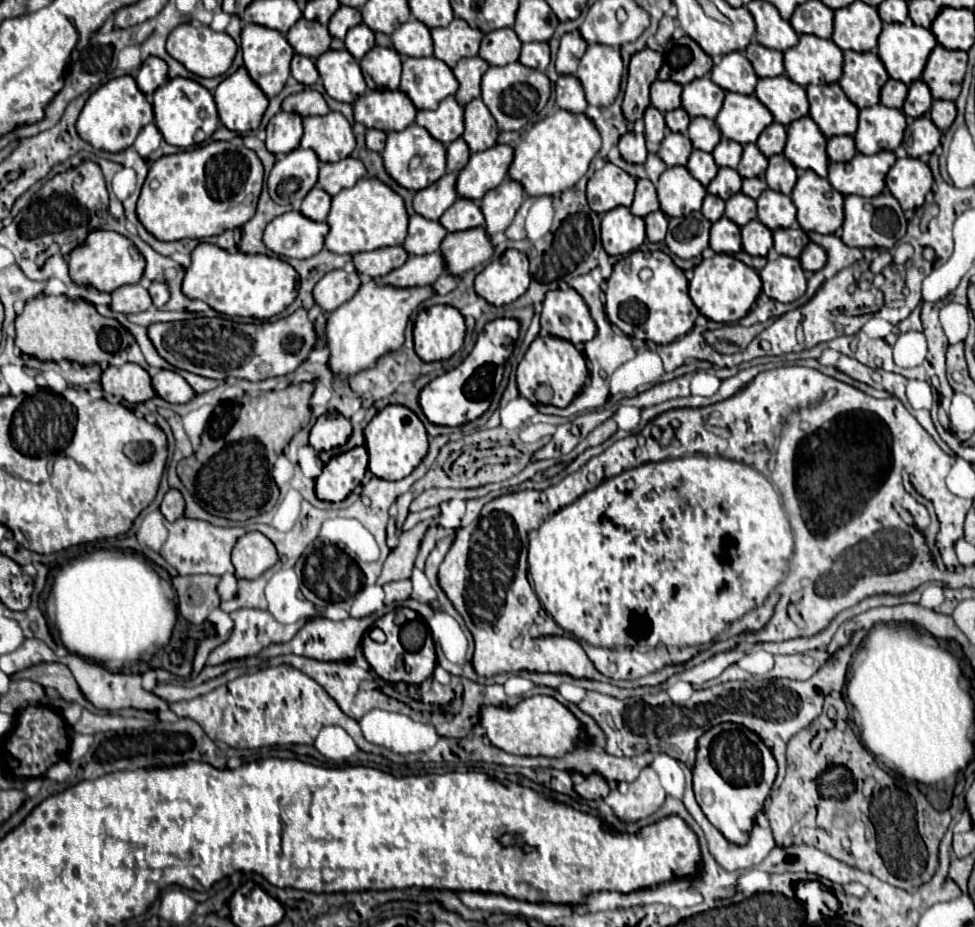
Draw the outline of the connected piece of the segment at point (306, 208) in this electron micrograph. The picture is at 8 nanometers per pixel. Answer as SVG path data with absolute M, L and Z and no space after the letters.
M313 187L303 199L299 211L311 221L325 221L329 215L329 207L331 207L331 197L323 189Z

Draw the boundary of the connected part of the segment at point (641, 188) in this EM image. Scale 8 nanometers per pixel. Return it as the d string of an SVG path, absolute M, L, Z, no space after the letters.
M639 179L637 181L637 191L635 191L635 201L631 205L631 213L637 217L645 217L651 211L659 209L659 199L655 185L649 179Z

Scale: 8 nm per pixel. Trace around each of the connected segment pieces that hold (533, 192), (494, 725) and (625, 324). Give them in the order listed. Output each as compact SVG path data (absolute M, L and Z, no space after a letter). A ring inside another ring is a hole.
M557 109L555 115L535 123L525 139L515 145L515 157L509 165L507 177L517 181L529 197L557 195L573 187L589 169L591 159L601 147L601 137L595 125L585 115L573 115Z
M547 695L521 699L515 707L481 707L479 727L483 727L485 737L489 737L495 747L513 755L563 757L575 749L575 739L583 739L581 723L573 717L573 713Z
M633 251L625 255L615 267L611 277L607 279L605 289L605 312L615 327L619 327L625 335L641 339L641 341L653 341L657 345L667 345L675 341L677 337L685 335L699 311L693 305L689 293L687 293L687 279L683 271L671 261L671 257L663 251L643 253ZM643 267L649 267L653 271L651 279L641 281L639 271Z

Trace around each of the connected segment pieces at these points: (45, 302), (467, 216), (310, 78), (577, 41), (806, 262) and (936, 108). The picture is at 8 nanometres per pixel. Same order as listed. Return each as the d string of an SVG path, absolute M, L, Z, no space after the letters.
M65 295L57 297L35 297L31 299L23 313L15 321L17 337L15 345L21 353L31 355L39 361L77 361L81 365L111 365L113 355L129 347L129 331L115 319L101 317L93 305L83 299L69 299Z
M457 199L439 219L439 223L447 229L447 233L467 231L483 225L483 213L475 201Z
M295 55L295 57L293 57L293 61L291 61L291 75L293 75L299 83L303 83L303 85L307 85L307 87L309 87L309 85L315 85L317 79L319 79L319 73L317 73L313 61L307 59L307 57L303 57L303 55Z
M579 31L565 33L561 39L561 47L555 57L555 69L559 75L573 75L577 71L577 65L587 49L587 43L579 35Z
M807 243L805 251L799 255L799 261L801 261L801 267L803 267L805 271L815 273L815 271L819 271L819 269L825 265L827 255L825 255L823 247L819 247L817 243Z
M937 99L931 107L931 113L929 117L933 119L933 123L941 129L941 131L947 131L953 123L957 115L957 109L955 109L955 103L953 101L943 101L943 99Z

